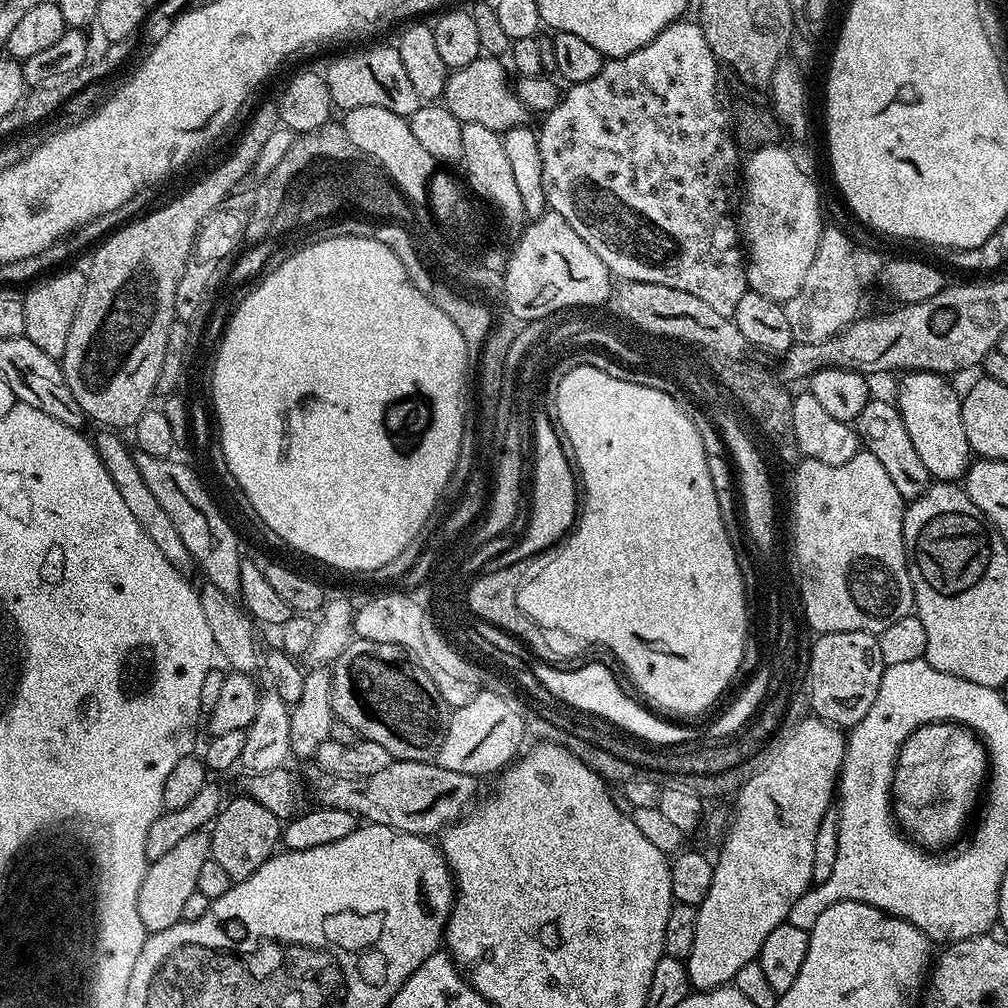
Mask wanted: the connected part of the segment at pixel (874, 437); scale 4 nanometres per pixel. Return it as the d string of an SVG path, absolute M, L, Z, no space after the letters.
M869 399L868 404L855 418L854 427L866 451L874 454L874 458L878 458L882 466L886 466L886 474L890 474L894 487L898 490L898 494L902 494L905 502L917 500L919 496L928 492L934 481L916 452L910 434L906 431L906 422L902 422L900 409L891 399Z

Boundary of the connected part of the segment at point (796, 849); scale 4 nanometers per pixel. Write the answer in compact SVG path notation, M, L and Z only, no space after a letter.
M808 714L808 717L785 738L780 744L780 749L769 758L765 764L761 763L757 767L756 773L747 780L739 792L735 793L736 810L734 812L734 828L727 836L724 846L720 850L720 857L715 857L714 863L714 882L710 885L710 894L706 894L704 901L698 905L696 913L698 914L698 930L694 934L694 950L690 950L687 958L688 973L693 989L705 992L711 988L723 988L731 985L736 979L738 970L742 966L753 963L759 957L762 950L762 942L766 942L766 934L774 930L782 923L785 923L798 898L802 898L812 884L812 867L814 866L814 838L818 838L818 830L822 826L825 816L829 815L831 806L834 804L834 797L838 792L838 781L840 778L840 768L844 764L844 746L846 736L835 724L828 724L815 714Z

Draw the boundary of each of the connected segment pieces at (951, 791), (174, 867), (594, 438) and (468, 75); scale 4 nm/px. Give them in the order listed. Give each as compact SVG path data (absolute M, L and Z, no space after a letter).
M943 720L937 724L923 724L914 730L898 754L892 779L892 815L904 835L925 850L940 850L936 848L954 843L959 838L972 807L973 812L977 807L989 768L990 761L983 740L963 724Z
M201 830L194 834L186 834L178 846L172 847L168 853L162 854L162 858L151 861L148 866L148 872L142 878L142 886L138 890L138 918L142 918L145 933L161 932L170 930L170 926L180 923L182 920L182 909L194 894L198 886L198 873L205 862L212 855L212 838L207 831Z
M582 365L570 370L558 383L558 387L560 420L564 420L564 428L568 428L566 444L582 485L582 507L574 527L556 548L552 564L547 564L544 572L538 573L536 580L531 580L528 588L522 589L518 604L527 607L533 614L538 614L545 622L570 624L576 631L576 636L596 636L612 644L616 652L621 652L624 656L624 663L619 667L636 683L636 688L645 696L645 701L653 700L658 707L665 708L668 712L677 712L680 716L696 716L699 712L706 711L735 678L736 671L744 660L744 643L748 640L748 628L750 632L750 605L745 592L743 571L740 569L741 557L736 556L736 548L732 545L735 544L734 538L726 530L722 514L718 510L714 482L710 482L709 455L704 451L704 443L700 437L701 429L696 428L695 422L680 409L680 400L675 395L651 389L650 386L622 381L621 378L612 377L594 366Z
M481 55L480 59L470 62L470 66L455 69L448 77L442 100L463 123L478 122L478 126L490 126L490 130L502 134L508 128L525 123L526 109L516 97L510 80L508 84L508 76L500 64L503 63L497 57Z

